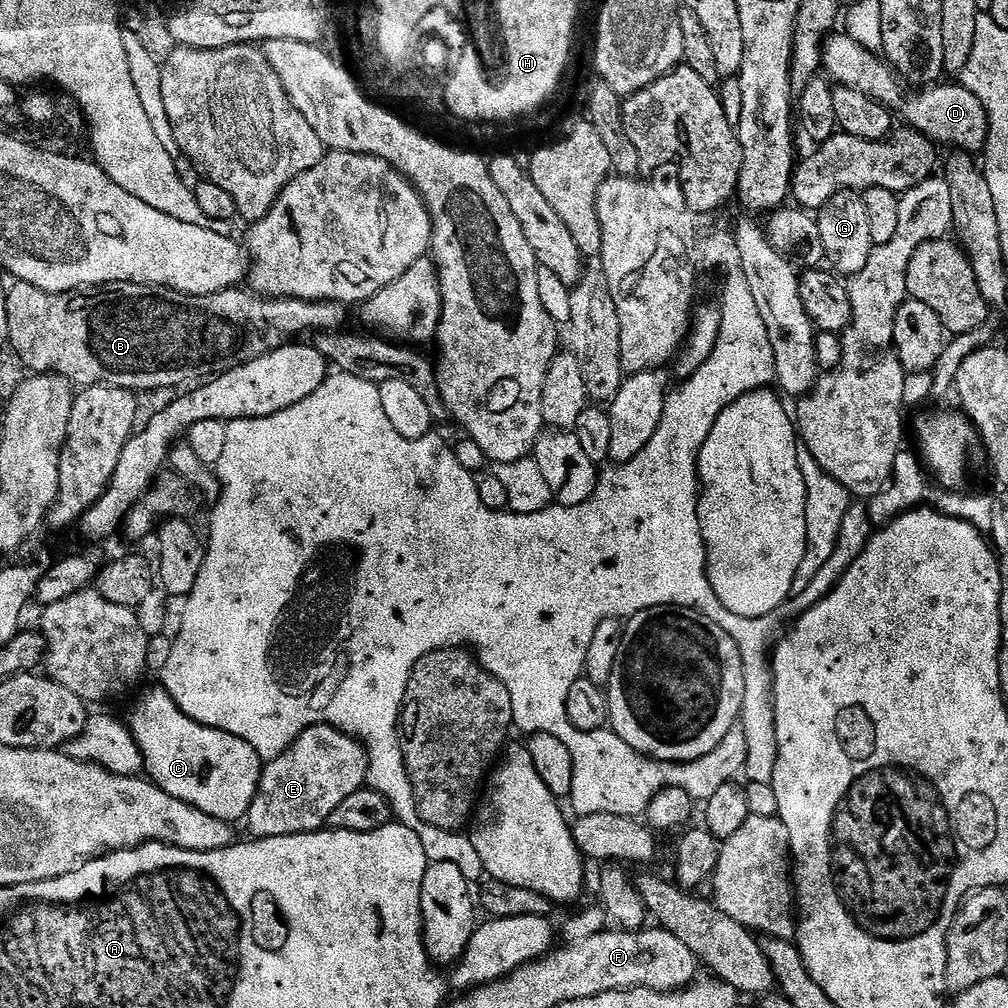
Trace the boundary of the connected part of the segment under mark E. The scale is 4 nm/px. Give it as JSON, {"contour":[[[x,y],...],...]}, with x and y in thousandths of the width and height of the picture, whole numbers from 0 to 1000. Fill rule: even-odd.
{"contour":[[[325,718],[308,720],[276,752],[261,759],[244,818],[256,833],[318,824],[333,801],[362,781],[364,772],[365,746],[356,734]]]}

